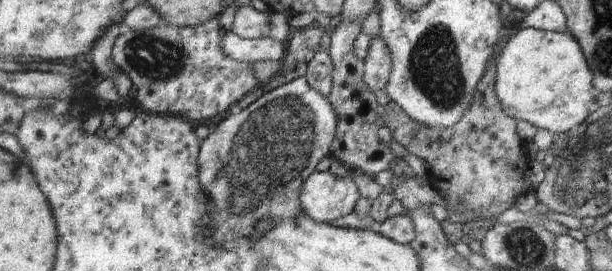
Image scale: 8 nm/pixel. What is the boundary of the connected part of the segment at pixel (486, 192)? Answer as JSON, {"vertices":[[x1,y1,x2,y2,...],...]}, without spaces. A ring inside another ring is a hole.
{"vertices":[[513,26,507,29,505,39,499,43,499,47,495,51,495,57,489,61,487,70,483,73,483,77,481,77,481,81,479,81,479,85,475,89,473,103,469,105,469,109,463,115,463,119,459,123,455,123,453,127,449,127,449,129,431,129,431,127,427,127,423,123,413,121,411,117,408,117,403,112,403,109,399,108,399,105,385,100,386,107,385,113,383,113,385,126,389,128,393,138,409,154,416,155,429,165,429,171,427,171,428,183,438,194,443,198,445,197,443,206,449,213,449,217,445,221,441,221,441,227,443,227,447,239,453,246,457,242,470,243,472,246,477,244,485,237,485,231,496,224,495,219,507,209,513,208,518,197,525,192,525,172,530,168,530,157,526,147,527,142,519,137,517,121,503,113,494,89,495,59,499,55,499,49,517,31,517,27],[457,205,467,205,467,211,471,212,454,213,453,211,457,209]]}

